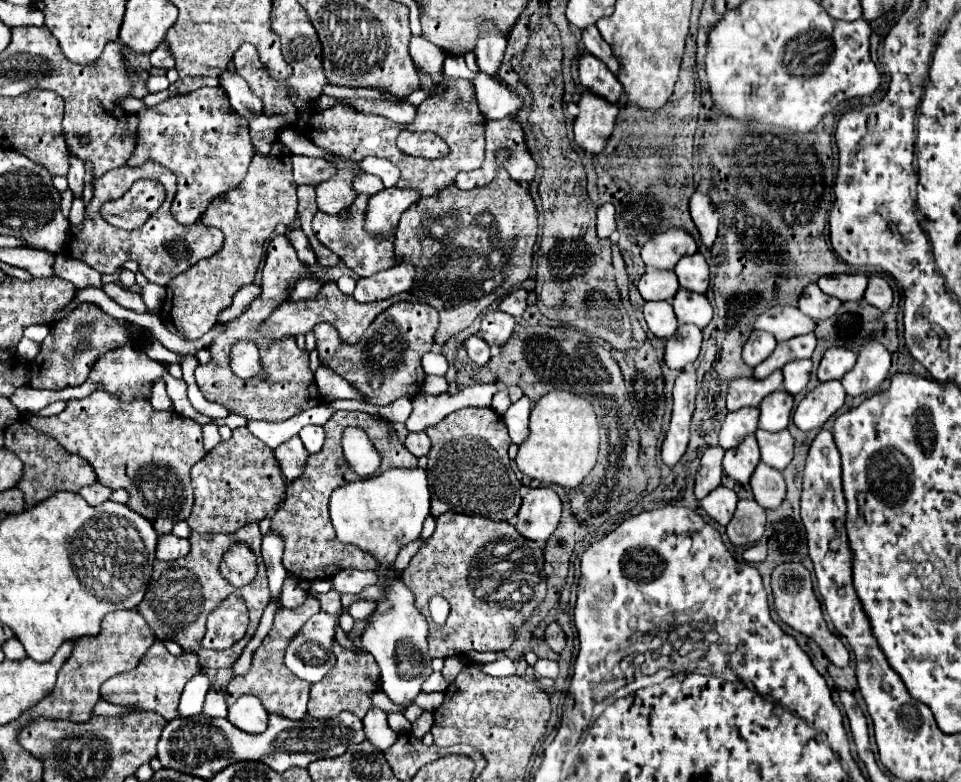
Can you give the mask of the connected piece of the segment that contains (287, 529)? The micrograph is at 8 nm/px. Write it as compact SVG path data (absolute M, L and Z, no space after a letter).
M340 410L340 412L332 414L332 418L324 424L324 430L326 430L324 448L308 458L304 474L298 480L288 482L286 502L270 520L270 530L280 532L280 536L284 536L284 556L282 556L284 568L290 570L298 580L304 580L304 582L332 580L332 576L336 576L336 572L346 570L346 568L356 568L356 570L376 570L378 568L376 560L372 560L372 556L368 556L368 552L364 552L356 546L344 544L336 538L336 532L334 532L334 526L330 522L330 514L328 514L330 492L360 478L356 472L352 472L348 468L344 452L342 452L342 444L340 444L342 432L348 426L362 428L364 432L380 432L382 470L416 468L418 466L416 456L412 456L400 444L396 432L384 420L374 420L370 414L364 414L364 412Z

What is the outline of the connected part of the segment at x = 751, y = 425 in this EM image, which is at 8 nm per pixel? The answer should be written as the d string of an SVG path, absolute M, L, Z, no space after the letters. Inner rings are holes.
M740 408L736 412L728 412L722 428L720 428L720 446L724 450L736 448L744 436L754 434L758 428L758 408Z

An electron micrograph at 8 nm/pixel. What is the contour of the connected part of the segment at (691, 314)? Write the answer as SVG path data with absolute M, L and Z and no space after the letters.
M680 288L672 300L676 318L680 324L696 324L698 328L708 326L712 320L712 306L704 294L688 292L688 288Z

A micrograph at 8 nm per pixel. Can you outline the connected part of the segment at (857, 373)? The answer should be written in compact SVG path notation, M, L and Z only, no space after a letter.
M864 344L864 348L858 352L856 366L840 380L846 388L846 394L860 396L860 394L872 394L876 388L886 380L890 370L890 352L878 344Z

